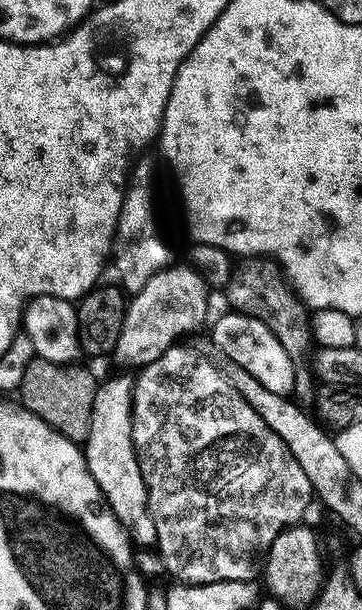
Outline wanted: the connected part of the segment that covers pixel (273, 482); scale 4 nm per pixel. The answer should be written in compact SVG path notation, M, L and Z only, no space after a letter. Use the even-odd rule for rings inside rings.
M184 344L169 347L162 356L143 367L139 371L140 378L138 374L132 387L132 439L142 480L146 484L150 516L154 516L154 528L158 528L156 540L159 555L164 561L165 571L169 575L172 573L176 577L173 579L180 584L197 586L215 582L250 582L261 573L270 544L274 544L276 537L287 526L297 525L303 519L300 517L307 512L308 505L314 502L312 485L310 480L306 480L306 472L302 472L302 464L298 464L290 448L286 448L282 436L278 436L278 432L274 432L274 428L270 428L270 424L266 424L266 420L262 420L262 416L258 416L258 412L254 412L254 408L246 404L246 400L234 388L221 367L216 362L212 363L206 355L182 345Z

